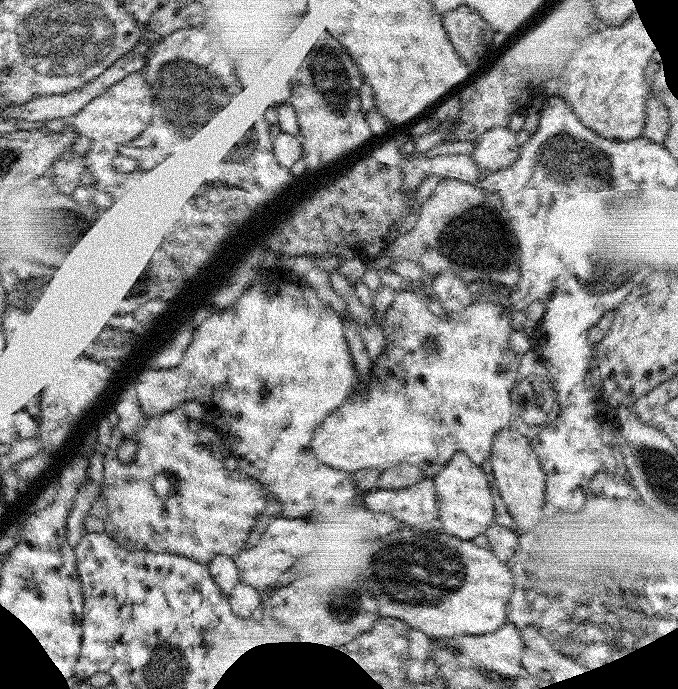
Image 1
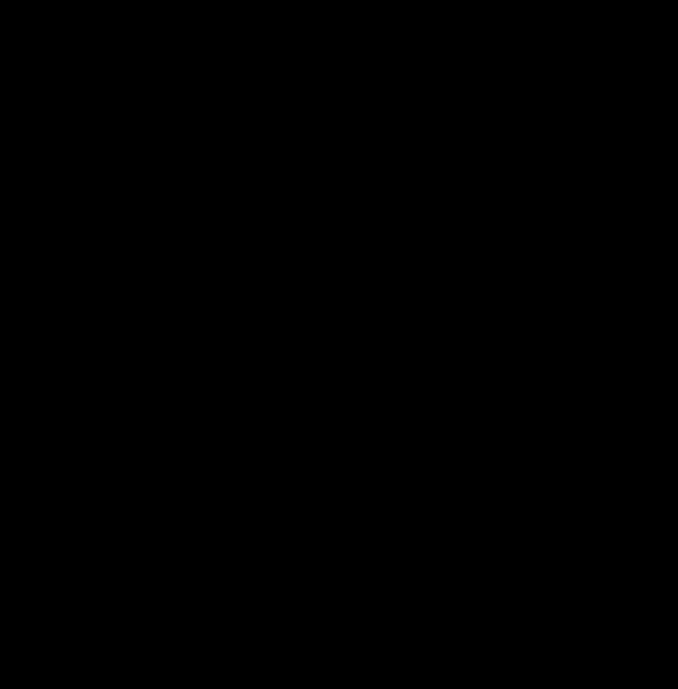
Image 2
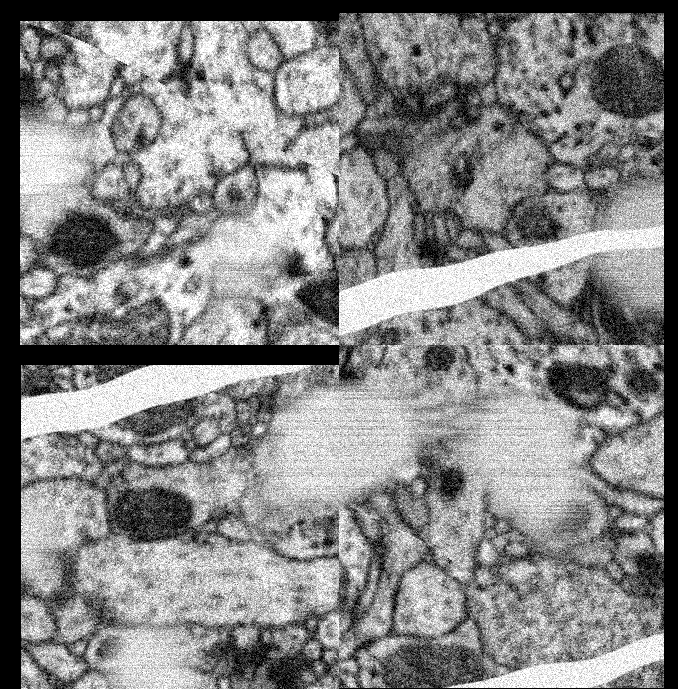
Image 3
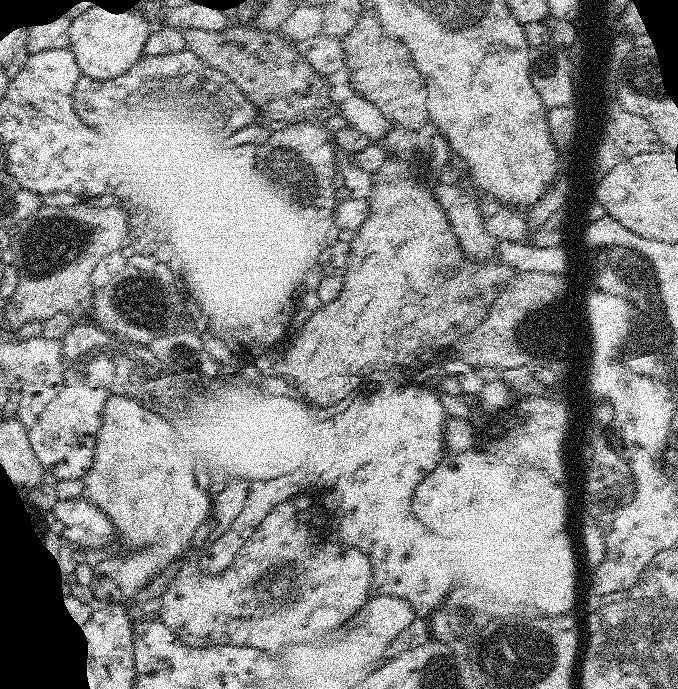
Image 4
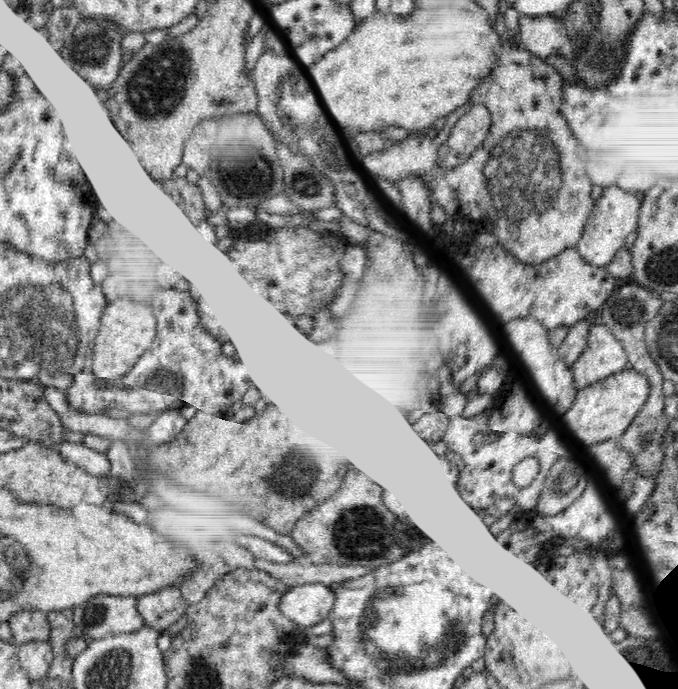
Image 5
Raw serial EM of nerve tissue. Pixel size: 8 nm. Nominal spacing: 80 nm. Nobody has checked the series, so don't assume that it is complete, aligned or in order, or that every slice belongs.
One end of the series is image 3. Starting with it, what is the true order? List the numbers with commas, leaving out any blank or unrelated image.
3, 1, 4, 5

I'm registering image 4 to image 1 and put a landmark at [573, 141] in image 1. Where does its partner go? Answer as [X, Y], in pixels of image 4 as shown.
[615, 242]

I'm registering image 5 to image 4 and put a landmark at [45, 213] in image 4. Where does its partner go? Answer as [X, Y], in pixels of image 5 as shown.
[118, 97]

